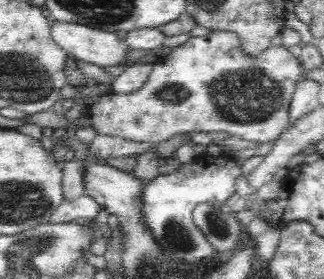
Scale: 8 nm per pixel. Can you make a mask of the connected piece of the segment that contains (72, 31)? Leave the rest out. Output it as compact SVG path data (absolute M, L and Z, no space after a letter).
M51 20L52 37L68 56L100 68L122 65L128 47L116 32Z

